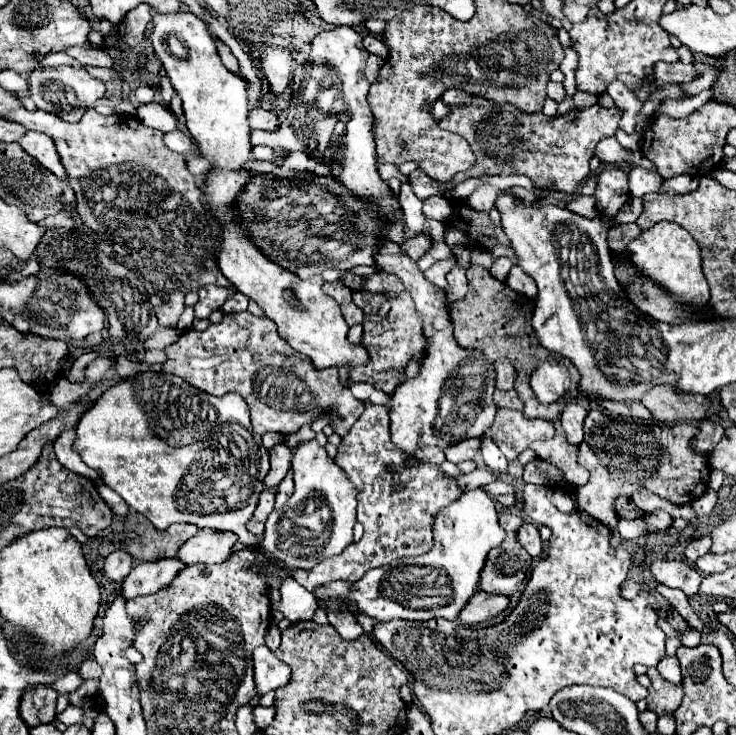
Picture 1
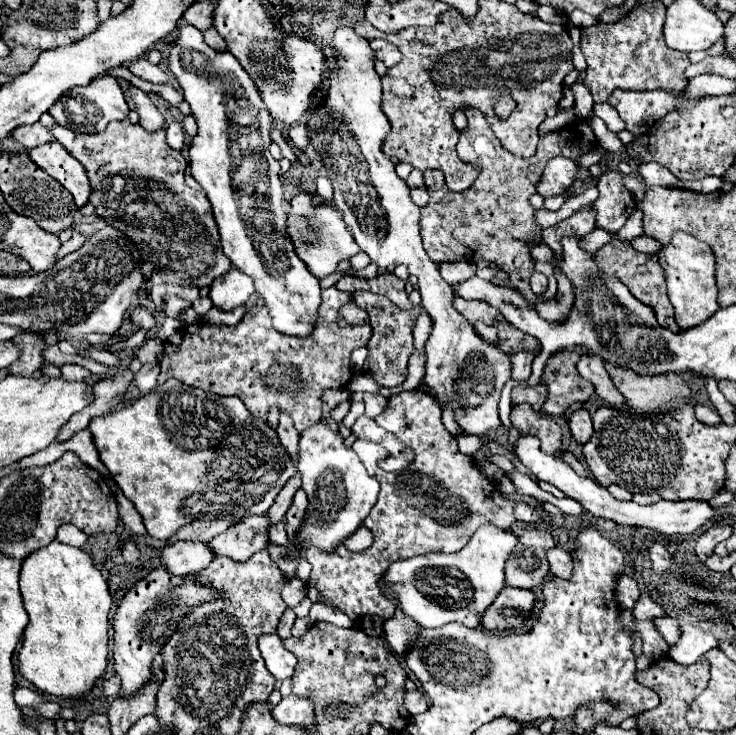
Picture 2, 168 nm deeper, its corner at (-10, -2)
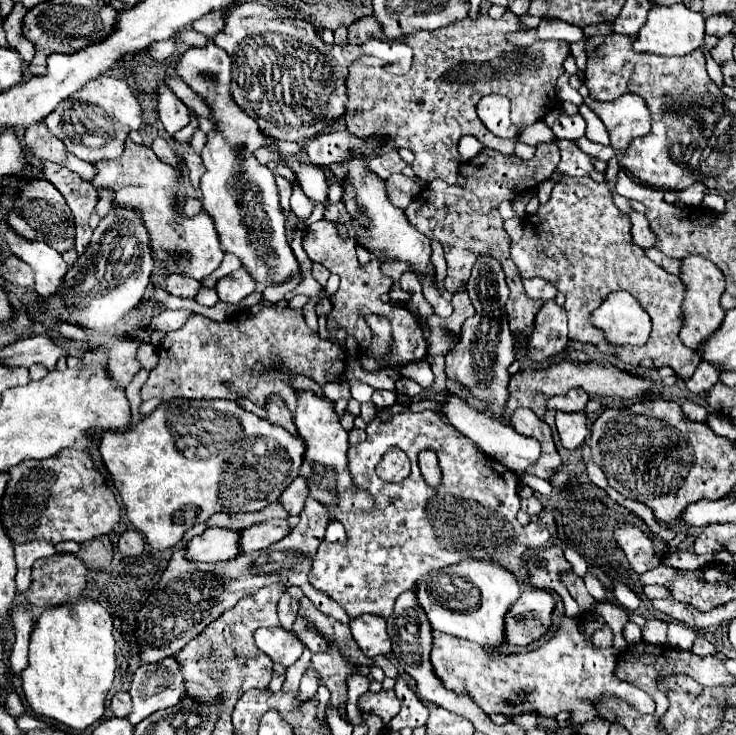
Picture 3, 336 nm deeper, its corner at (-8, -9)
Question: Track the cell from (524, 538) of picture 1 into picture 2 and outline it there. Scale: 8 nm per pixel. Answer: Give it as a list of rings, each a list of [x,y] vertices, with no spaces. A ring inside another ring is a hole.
[[[562,546],[550,548],[546,552],[546,558],[550,562],[550,572],[554,576],[560,576],[560,578],[570,578],[572,576],[572,558],[570,558],[566,548],[562,548]]]

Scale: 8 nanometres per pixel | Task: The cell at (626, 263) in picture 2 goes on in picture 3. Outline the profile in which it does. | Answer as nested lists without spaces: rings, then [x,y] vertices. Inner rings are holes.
[[[588,175],[564,177],[554,185],[548,203],[542,203],[534,215],[522,219],[524,235],[510,245],[510,255],[524,279],[542,277],[566,295],[564,309],[568,313],[568,337],[572,341],[592,343],[598,351],[632,365],[650,369],[672,367],[678,377],[690,379],[700,363],[700,355],[684,347],[678,337],[682,329],[682,299],[686,297],[684,283],[646,257],[644,249],[632,241],[630,227],[628,213],[614,205],[608,185],[596,183]],[[620,289],[634,295],[652,319],[650,339],[642,347],[606,343],[602,331],[590,323],[590,313],[600,307],[608,293]]]

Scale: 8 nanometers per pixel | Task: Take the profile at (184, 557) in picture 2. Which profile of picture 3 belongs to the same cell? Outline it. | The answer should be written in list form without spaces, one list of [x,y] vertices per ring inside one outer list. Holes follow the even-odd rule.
[[[210,527],[202,535],[192,537],[186,557],[192,561],[226,561],[240,555],[238,547],[240,531],[230,531],[224,527]]]

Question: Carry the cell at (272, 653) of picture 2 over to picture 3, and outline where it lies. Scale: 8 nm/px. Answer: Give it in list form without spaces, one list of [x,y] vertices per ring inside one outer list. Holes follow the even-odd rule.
[[[280,625],[278,627],[262,627],[254,633],[254,637],[256,637],[258,649],[264,651],[266,655],[270,655],[272,661],[282,663],[284,667],[298,661],[298,657],[306,649],[306,645],[296,637],[296,633],[286,631]]]

